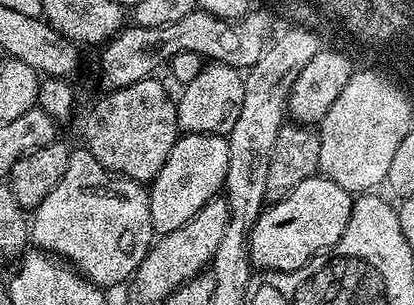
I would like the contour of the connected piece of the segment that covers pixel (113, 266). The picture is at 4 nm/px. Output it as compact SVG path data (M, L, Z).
M86 148L72 149L65 176L57 180L57 186L49 192L49 196L45 196L45 200L41 200L39 206L34 207L29 218L29 238L38 249L74 266L88 282L100 288L115 286L123 281L126 283L151 251L154 234L149 216L148 187L132 178L112 174Z

